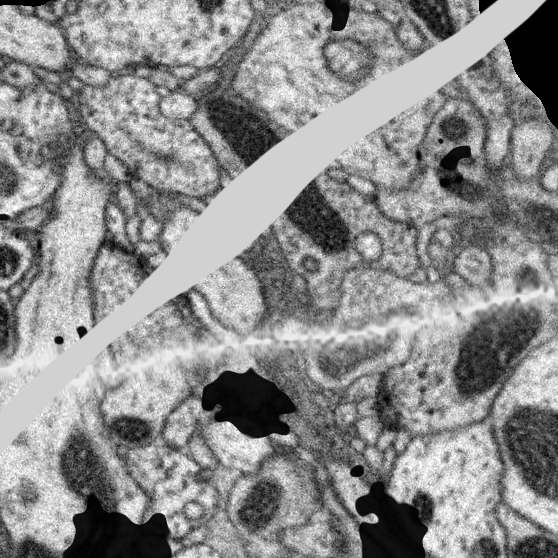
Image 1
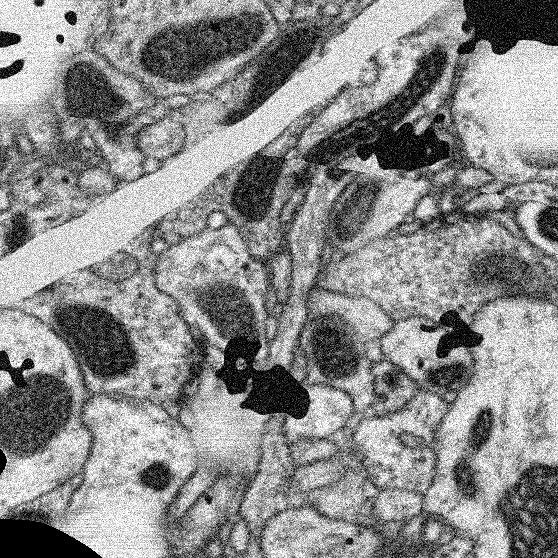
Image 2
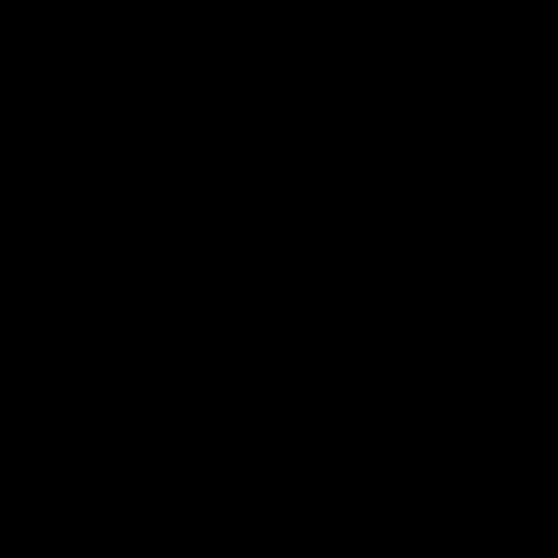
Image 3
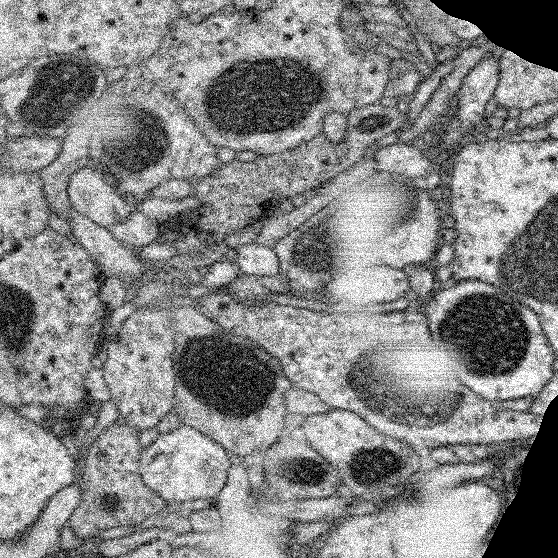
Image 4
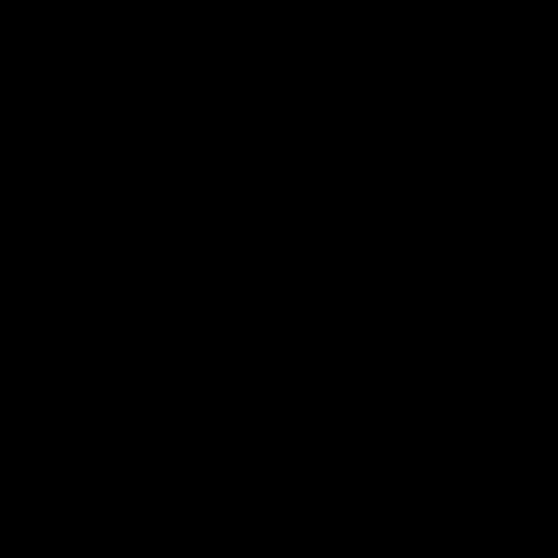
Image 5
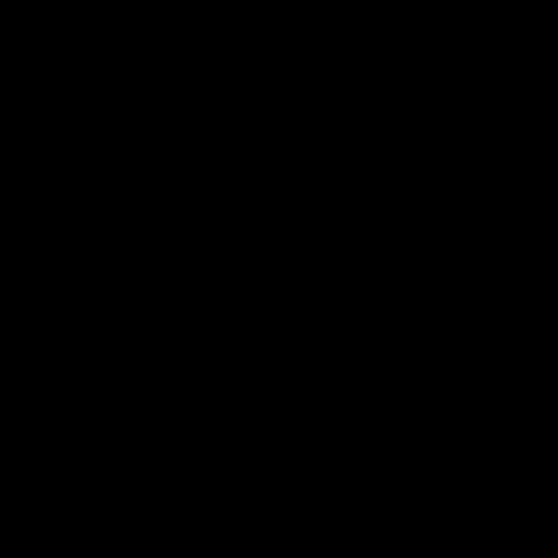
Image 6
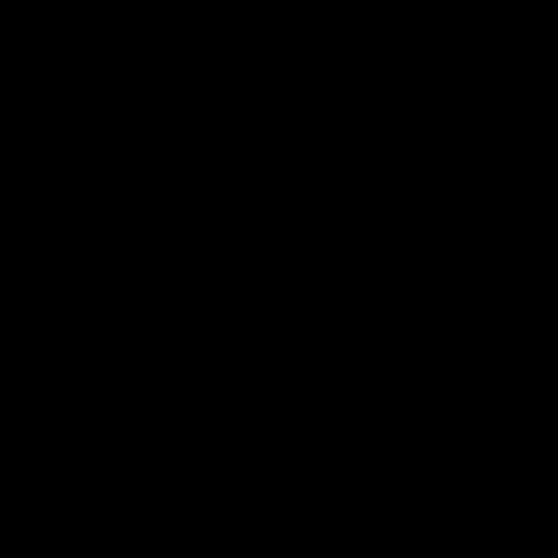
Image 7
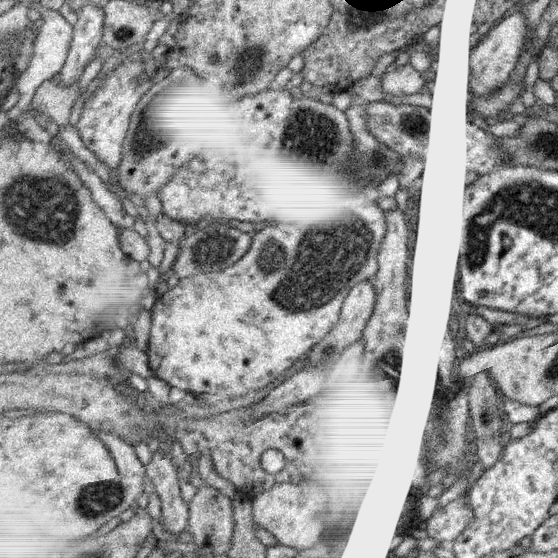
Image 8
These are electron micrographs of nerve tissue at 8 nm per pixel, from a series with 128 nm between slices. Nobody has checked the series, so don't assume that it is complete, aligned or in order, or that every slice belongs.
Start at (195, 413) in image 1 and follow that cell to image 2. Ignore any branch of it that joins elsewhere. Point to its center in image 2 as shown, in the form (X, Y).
(395, 390)

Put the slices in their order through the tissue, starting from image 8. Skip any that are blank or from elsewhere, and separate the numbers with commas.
8, 4, 2, 1

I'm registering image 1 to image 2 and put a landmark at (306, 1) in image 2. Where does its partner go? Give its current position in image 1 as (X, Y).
(199, 57)

